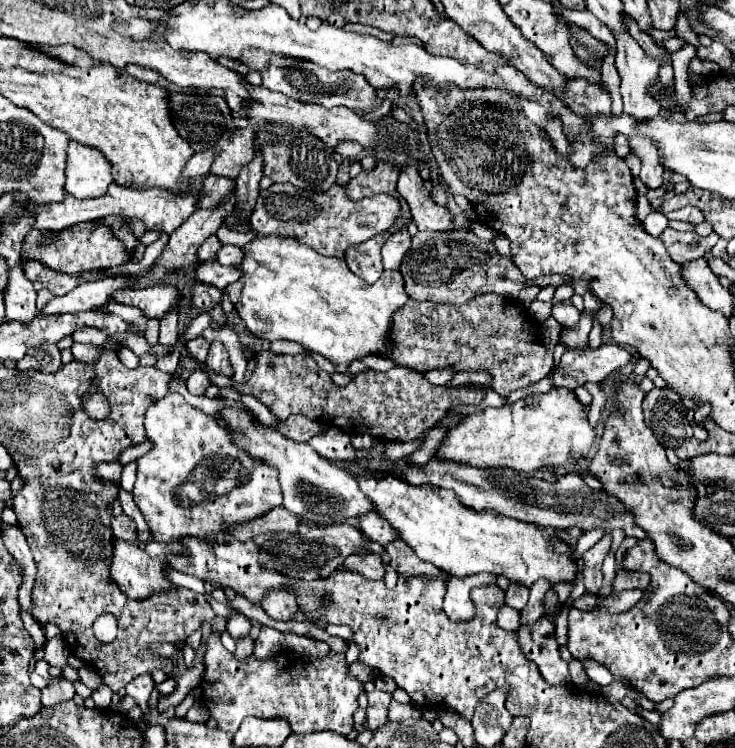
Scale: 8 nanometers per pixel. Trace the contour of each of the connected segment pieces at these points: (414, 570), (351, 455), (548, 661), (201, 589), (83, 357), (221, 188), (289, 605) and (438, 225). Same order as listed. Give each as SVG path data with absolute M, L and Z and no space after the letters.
M406 542L388 544L386 552L390 554L392 568L398 574L440 574L442 572L442 570L436 570L436 566L416 558L416 552Z
M330 426L324 434L316 434L308 440L308 444L324 458L332 462L342 462L342 460L364 460L364 458L376 458L384 454L384 444L378 442L372 450L356 450L350 442L350 436L342 432L336 426Z
M544 615L533 624L518 629L519 644L548 684L570 684L568 664L562 660L555 638L555 625Z
M171 567L166 570L166 575L174 584L180 587L184 587L201 594L206 593L204 581L193 575L177 571Z
M74 344L72 354L80 362L94 362L100 356L102 348L100 346L90 346L90 344Z
M208 174L202 182L202 192L198 194L200 208L212 208L218 202L222 202L224 194L228 194L232 190L232 184L234 182L230 178L220 178L220 176Z
M282 586L282 590L272 590L272 594L268 594L260 606L274 620L292 620L298 612L296 594L292 594L288 586Z
M408 160L400 168L398 192L408 202L412 218L418 230L456 230L466 228L470 222L464 216L452 216L446 208L436 206L430 198L430 192L424 188L416 160Z

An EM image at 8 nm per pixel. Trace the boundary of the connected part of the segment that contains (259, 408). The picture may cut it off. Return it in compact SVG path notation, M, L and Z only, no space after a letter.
M240 394L240 401L249 408L265 425L278 425L279 420L272 415L270 410L262 404L257 398L254 398L254 396L246 395L246 394Z

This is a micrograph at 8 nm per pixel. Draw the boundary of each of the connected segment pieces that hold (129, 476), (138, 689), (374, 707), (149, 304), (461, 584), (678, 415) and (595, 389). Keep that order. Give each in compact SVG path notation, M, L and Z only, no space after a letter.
M130 462L128 466L124 466L122 472L122 488L130 492L134 488L134 480L136 480L136 462Z
M142 674L142 676L136 676L128 686L126 686L126 692L128 696L132 696L143 712L143 716L146 716L150 712L148 705L148 698L150 698L150 692L154 690L154 680L150 674Z
M374 690L368 694L368 708L366 708L366 714L368 714L368 722L370 722L370 728L378 728L380 724L384 724L388 718L388 704L392 700L392 694L388 692L380 692L380 690Z
M156 284L144 290L120 290L120 294L112 296L112 302L138 306L140 310L144 310L144 314L148 314L148 318L160 318L172 306L178 306L180 292L174 286Z
M480 573L466 578L448 578L448 592L444 597L442 610L452 622L468 622L475 616L475 609L470 598L470 588L495 583L494 574Z
M654 388L642 402L644 420L654 430L658 442L664 448L678 448L686 438L692 436L692 428L686 418L686 408L680 396L670 388Z
M588 382L584 385L584 387L593 397L590 412L588 414L588 421L592 427L595 427L605 410L606 396L597 384Z

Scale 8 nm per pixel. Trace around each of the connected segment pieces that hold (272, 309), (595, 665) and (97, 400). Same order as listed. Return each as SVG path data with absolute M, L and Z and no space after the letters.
M262 236L252 240L244 246L244 254L246 256L242 264L238 264L244 276L226 290L230 294L234 310L246 324L246 330L250 330L254 336L264 338L268 342L298 342L304 348L318 352L328 362L332 362L336 366L336 372L340 374L346 374L350 364L364 356L390 358L392 346L388 336L392 330L392 318L408 300L404 294L404 280L400 272L384 270L374 284L368 284L360 276L356 276L344 260L320 256L310 246L298 244L292 238L278 236Z
M584 659L582 662L590 680L600 686L606 686L614 679L614 676L604 665L592 659Z
M100 392L88 394L84 406L86 406L86 412L90 414L90 418L94 418L94 420L102 420L102 418L108 416L108 412L110 412L110 406L108 406L108 402L102 398Z

